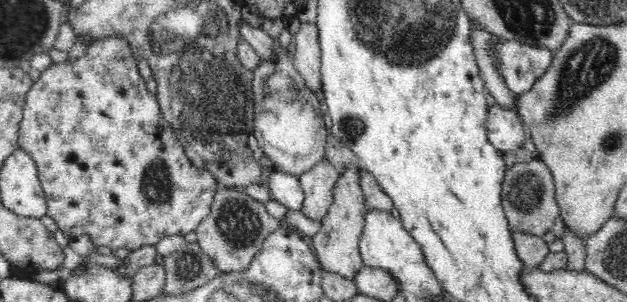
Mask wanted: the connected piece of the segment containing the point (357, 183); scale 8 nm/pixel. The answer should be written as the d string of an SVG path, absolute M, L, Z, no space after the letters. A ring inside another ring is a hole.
M356 158L352 159L337 175L332 185L332 203L328 206L326 215L322 219L320 231L309 240L322 269L344 274L350 279L353 279L353 274L362 267L360 256L358 256L357 241L367 215L361 183L361 168L357 163Z

